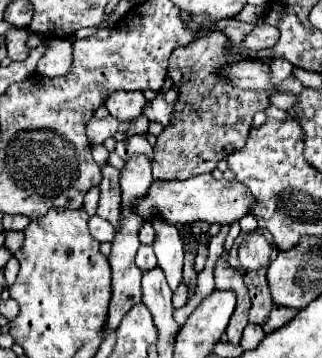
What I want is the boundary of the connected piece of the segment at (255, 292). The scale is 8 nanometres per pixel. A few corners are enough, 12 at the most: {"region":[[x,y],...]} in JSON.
{"region":[[244,272],[250,322],[262,326],[272,308],[264,272]]}

